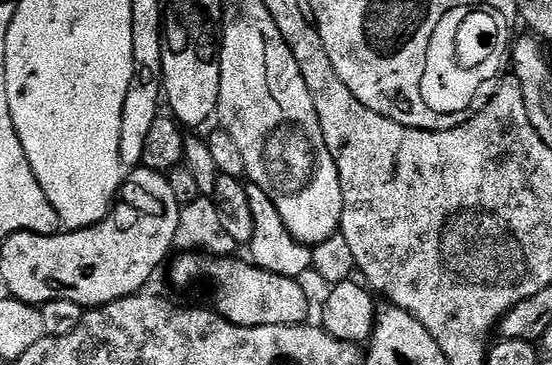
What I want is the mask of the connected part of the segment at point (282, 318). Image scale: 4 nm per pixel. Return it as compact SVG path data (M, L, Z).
M181 253L172 260L173 268L169 275L177 287L193 287L200 279L206 279L217 293L215 310L227 321L240 327L258 327L259 325L287 325L293 327L297 323L305 323L309 315L309 299L305 296L302 285L296 279L279 277L275 273L267 273L262 267L253 266L252 262L238 257L212 257L204 253Z

